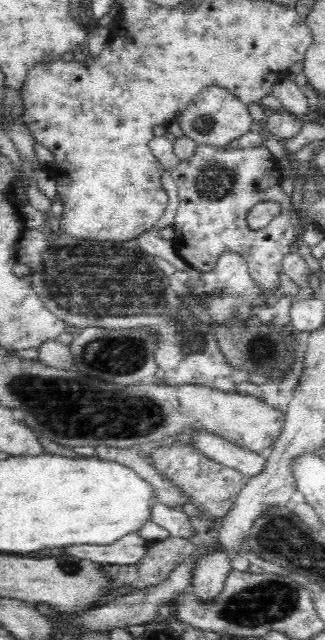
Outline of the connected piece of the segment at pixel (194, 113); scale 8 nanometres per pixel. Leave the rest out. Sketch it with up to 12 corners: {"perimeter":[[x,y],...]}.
{"perimeter":[[204,87],[179,114],[182,135],[225,147],[252,129],[248,105]]}

